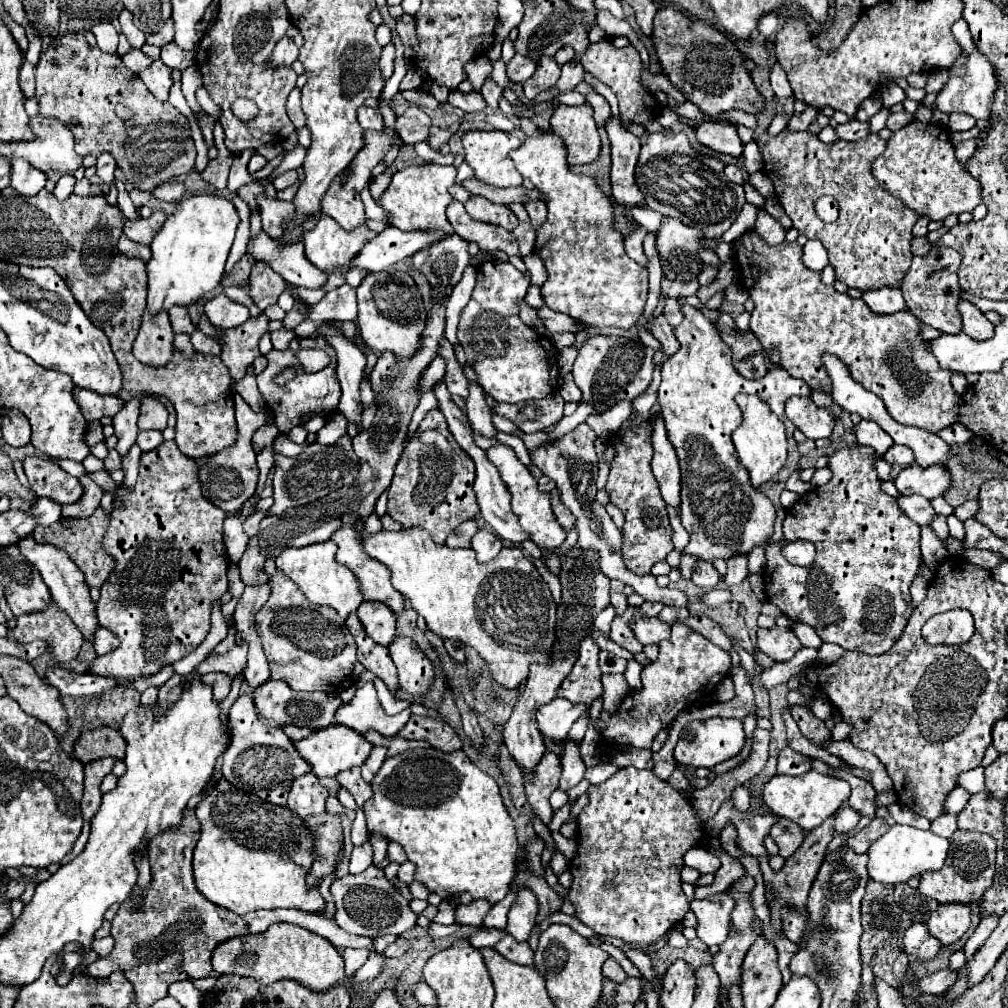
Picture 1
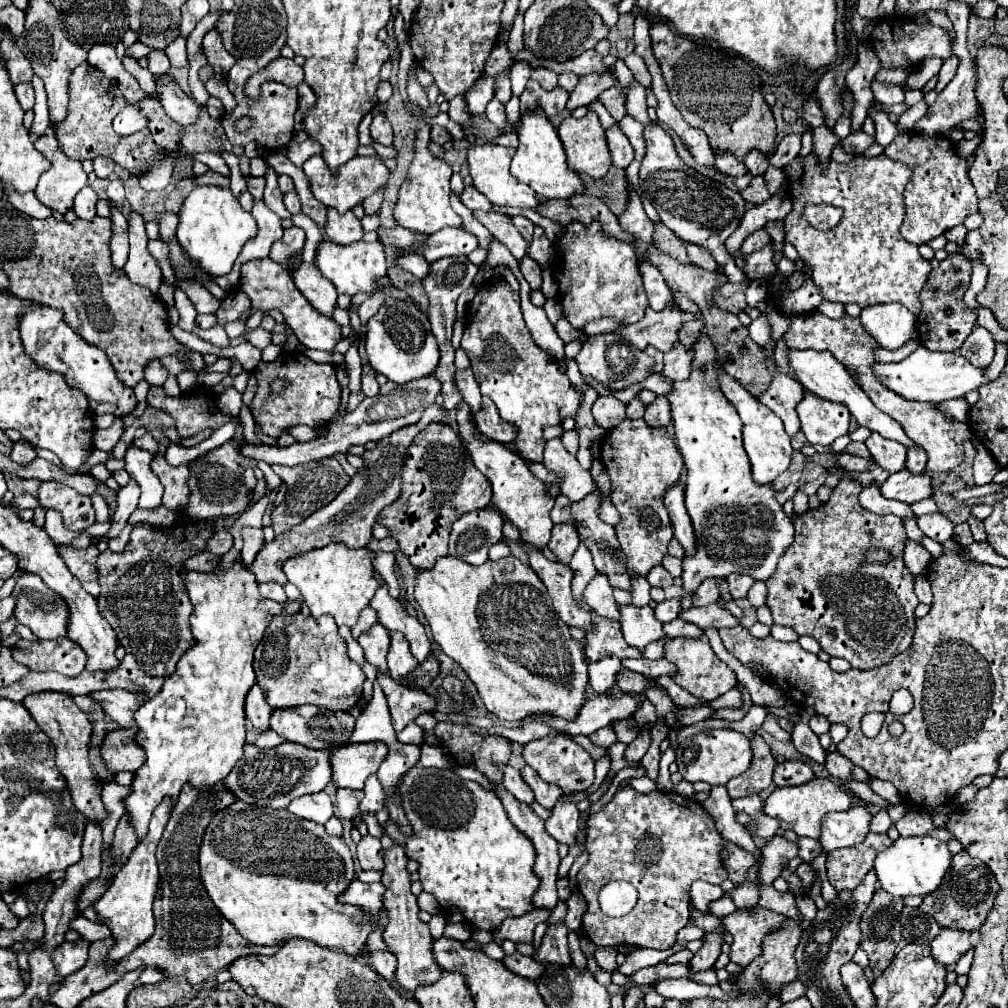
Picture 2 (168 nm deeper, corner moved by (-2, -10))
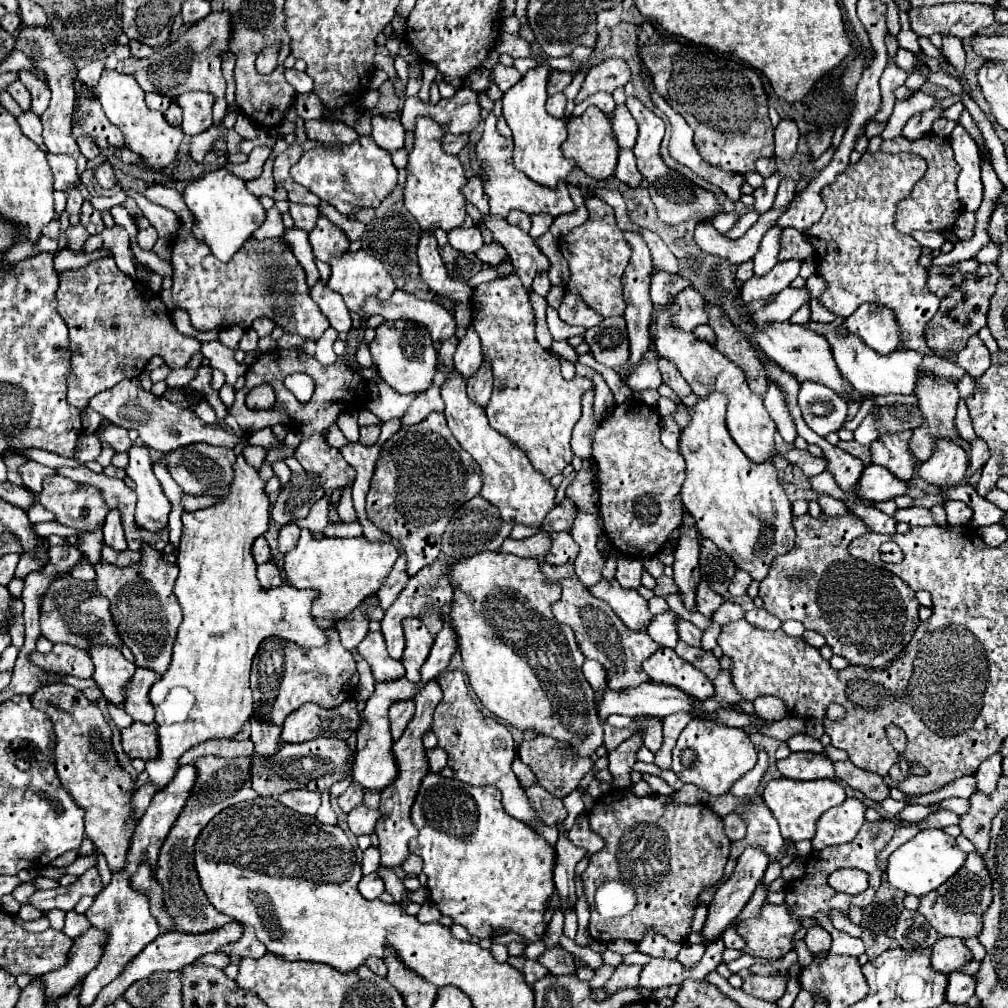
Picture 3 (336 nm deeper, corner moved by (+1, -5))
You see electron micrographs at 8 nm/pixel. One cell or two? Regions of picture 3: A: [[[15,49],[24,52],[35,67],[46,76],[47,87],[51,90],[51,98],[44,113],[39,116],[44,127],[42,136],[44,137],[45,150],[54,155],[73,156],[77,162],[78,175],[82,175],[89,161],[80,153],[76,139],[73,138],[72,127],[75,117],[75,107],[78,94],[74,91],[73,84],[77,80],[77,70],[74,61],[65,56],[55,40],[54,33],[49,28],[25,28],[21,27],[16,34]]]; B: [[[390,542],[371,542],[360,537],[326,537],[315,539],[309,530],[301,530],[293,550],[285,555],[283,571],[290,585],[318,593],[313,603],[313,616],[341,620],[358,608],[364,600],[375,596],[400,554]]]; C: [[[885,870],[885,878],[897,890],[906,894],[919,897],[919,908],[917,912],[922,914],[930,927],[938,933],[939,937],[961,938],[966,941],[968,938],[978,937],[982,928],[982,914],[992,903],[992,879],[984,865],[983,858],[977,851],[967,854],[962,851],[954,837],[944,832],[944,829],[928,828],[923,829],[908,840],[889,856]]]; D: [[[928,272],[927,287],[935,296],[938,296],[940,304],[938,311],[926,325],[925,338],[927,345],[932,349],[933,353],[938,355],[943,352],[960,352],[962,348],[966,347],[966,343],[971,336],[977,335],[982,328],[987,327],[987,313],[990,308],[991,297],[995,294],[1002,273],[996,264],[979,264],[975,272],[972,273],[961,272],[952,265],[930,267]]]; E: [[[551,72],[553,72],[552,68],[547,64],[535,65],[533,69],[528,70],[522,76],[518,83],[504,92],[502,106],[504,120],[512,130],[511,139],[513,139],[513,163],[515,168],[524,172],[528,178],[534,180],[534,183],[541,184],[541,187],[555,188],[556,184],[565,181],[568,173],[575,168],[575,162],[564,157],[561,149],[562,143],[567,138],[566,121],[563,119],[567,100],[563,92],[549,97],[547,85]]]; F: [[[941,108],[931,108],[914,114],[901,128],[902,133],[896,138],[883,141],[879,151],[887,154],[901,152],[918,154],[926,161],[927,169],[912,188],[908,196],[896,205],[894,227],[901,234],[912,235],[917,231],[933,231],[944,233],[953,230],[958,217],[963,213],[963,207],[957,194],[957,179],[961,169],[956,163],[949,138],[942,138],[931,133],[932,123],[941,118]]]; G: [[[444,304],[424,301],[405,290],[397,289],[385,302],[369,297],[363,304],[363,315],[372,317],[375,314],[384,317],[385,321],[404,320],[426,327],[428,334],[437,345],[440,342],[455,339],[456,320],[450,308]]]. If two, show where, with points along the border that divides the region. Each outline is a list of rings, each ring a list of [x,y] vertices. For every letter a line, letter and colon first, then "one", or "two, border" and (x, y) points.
A: one
B: one
C: two, border (967, 854), (959, 870), (935, 890), (930, 890), (919, 897)
D: one
E: two, border (548, 96), (544, 105), (545, 109), (556, 118), (562, 119)
F: two, border (930, 133), (913, 140), (905, 138), (901, 134)
G: one

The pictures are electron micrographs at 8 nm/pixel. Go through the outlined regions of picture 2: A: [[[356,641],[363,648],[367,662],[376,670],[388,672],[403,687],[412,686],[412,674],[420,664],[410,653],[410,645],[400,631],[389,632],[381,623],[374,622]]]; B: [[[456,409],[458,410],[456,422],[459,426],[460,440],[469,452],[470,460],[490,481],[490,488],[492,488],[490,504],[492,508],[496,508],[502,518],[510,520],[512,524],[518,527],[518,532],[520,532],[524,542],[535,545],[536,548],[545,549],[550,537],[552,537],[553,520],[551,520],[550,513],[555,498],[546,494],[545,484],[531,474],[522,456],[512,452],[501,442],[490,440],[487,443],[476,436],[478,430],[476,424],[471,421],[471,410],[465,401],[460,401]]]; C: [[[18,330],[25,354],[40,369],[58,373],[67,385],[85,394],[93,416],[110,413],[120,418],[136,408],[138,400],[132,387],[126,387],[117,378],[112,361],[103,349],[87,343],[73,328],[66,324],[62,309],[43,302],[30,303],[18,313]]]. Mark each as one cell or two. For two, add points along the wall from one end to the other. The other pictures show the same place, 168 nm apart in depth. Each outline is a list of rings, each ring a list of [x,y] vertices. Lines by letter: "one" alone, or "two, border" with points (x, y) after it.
A: two, border (390, 632), (389, 648), (385, 658), (388, 671)
B: one
C: one

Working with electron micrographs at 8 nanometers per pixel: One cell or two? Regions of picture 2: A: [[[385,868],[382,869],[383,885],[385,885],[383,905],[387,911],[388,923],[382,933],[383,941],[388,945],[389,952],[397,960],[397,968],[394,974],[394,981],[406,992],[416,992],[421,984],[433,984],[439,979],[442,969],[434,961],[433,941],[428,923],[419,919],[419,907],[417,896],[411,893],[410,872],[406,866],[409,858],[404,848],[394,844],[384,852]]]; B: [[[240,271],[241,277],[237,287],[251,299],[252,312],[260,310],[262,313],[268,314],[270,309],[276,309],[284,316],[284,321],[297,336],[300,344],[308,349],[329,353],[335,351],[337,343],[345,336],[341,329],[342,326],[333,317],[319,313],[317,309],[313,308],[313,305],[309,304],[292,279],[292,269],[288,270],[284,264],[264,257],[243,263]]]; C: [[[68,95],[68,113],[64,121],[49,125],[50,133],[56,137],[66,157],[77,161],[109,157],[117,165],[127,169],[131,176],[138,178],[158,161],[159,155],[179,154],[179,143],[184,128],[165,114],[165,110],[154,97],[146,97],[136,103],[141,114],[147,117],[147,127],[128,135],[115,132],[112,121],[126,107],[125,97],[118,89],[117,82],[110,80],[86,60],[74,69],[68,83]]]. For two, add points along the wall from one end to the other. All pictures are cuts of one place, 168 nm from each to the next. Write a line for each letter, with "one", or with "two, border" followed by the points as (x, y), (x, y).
A: one
B: one
C: one

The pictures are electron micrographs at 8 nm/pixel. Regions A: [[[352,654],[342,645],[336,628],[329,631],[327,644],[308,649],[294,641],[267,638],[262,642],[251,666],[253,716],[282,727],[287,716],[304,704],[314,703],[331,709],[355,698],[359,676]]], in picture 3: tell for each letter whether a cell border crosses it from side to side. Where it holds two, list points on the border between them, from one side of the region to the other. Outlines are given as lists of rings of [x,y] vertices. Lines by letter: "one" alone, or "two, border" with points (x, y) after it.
A: one

